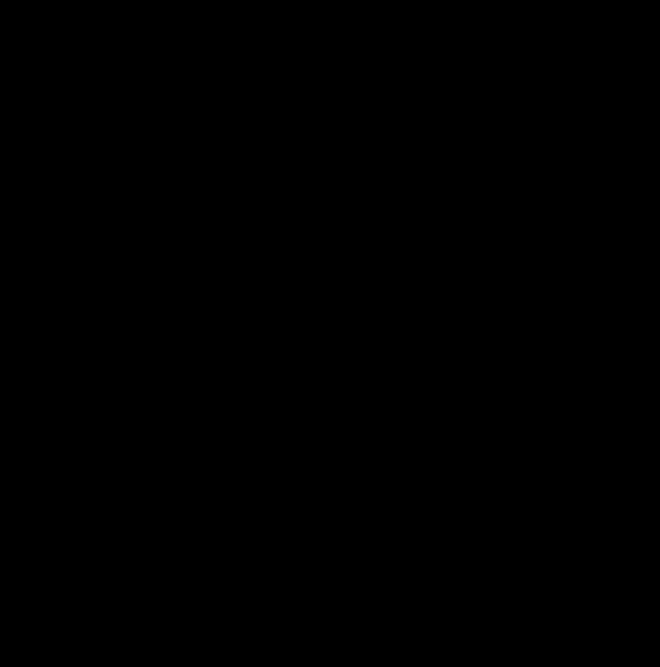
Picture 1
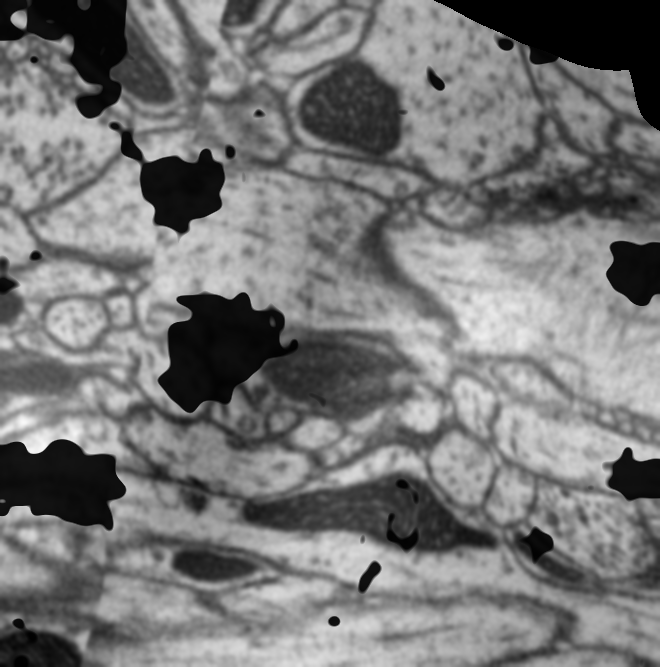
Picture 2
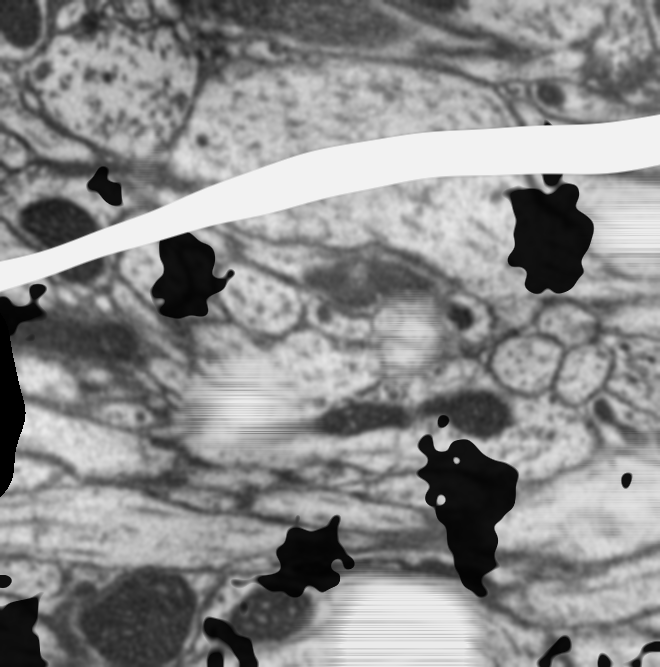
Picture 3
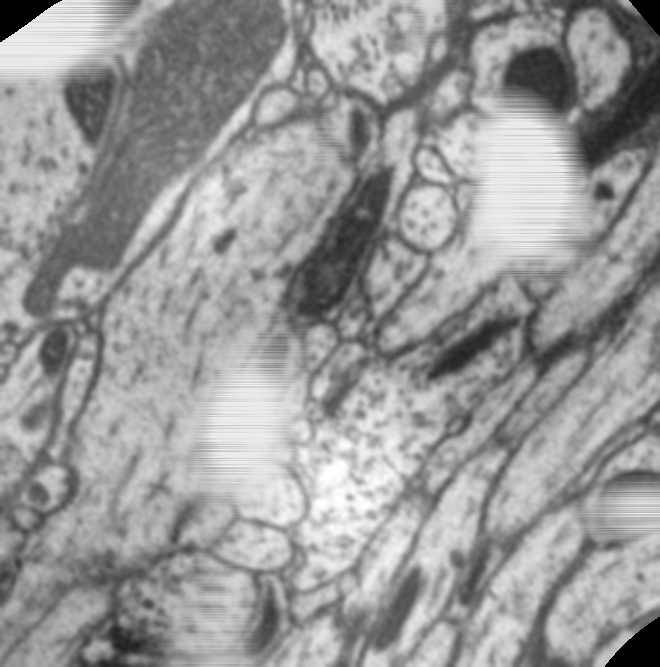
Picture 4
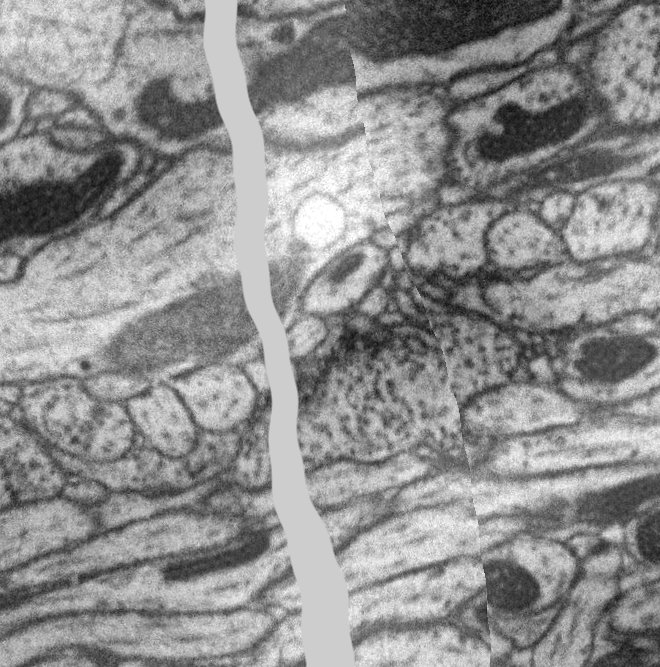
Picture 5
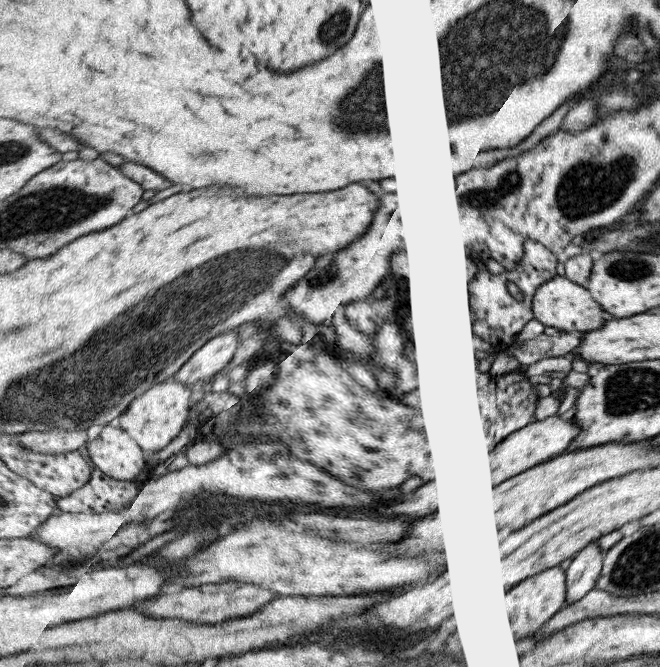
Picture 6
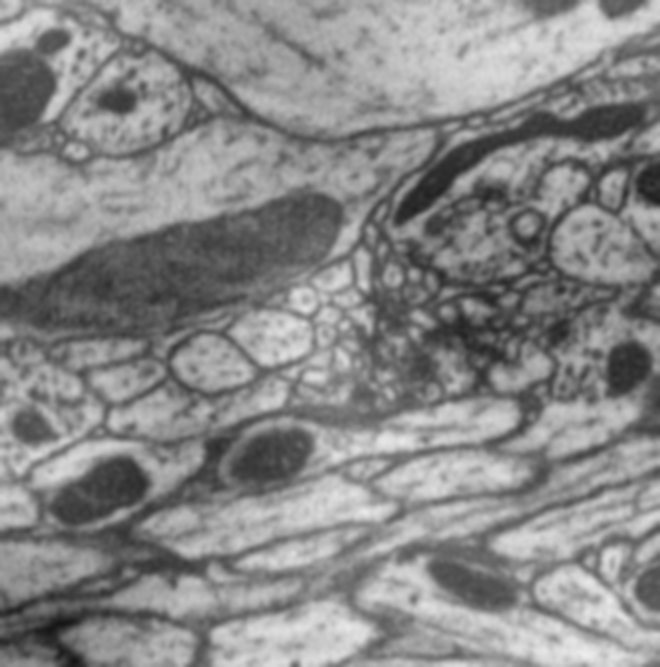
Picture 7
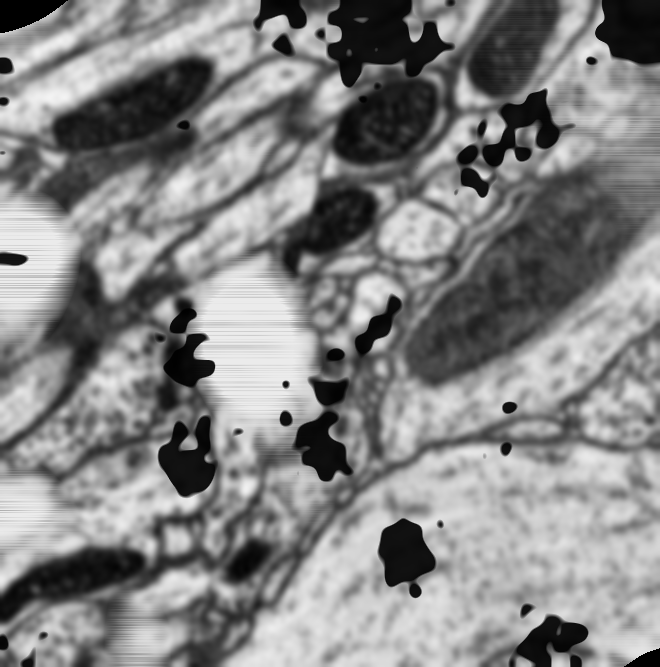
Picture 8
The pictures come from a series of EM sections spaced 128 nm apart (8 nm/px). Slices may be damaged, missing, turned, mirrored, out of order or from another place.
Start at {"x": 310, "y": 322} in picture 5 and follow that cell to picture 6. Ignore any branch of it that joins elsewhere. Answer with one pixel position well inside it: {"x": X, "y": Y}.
{"x": 215, "y": 356}

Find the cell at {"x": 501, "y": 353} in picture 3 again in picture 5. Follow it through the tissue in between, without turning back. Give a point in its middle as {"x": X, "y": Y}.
{"x": 221, "y": 397}

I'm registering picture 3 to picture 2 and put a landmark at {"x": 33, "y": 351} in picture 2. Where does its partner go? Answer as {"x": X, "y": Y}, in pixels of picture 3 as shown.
{"x": 117, "y": 313}

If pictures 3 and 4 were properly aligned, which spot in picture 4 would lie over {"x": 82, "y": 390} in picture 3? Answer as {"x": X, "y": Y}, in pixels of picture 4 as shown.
{"x": 611, "y": 179}

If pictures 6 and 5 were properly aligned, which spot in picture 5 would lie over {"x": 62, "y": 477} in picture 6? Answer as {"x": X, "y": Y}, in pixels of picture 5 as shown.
{"x": 97, "y": 442}

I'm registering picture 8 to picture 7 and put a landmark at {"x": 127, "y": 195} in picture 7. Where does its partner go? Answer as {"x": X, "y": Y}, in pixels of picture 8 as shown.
{"x": 601, "y": 323}

